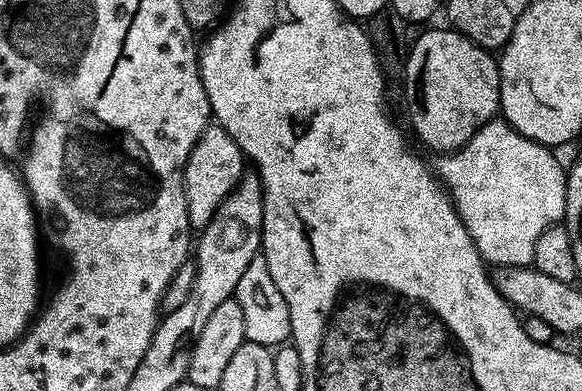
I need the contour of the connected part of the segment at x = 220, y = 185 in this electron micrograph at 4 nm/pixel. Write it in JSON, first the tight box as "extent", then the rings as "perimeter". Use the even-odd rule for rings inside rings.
{"extent":[182,126,244,232],"perimeter":[[[207,126],[200,140],[196,140],[186,161],[186,168],[182,172],[182,186],[186,190],[191,231],[201,232],[210,223],[224,199],[234,191],[244,173],[242,162],[244,163],[244,155],[236,140],[232,140],[232,136],[228,136],[228,132],[224,132],[222,126]]]}

